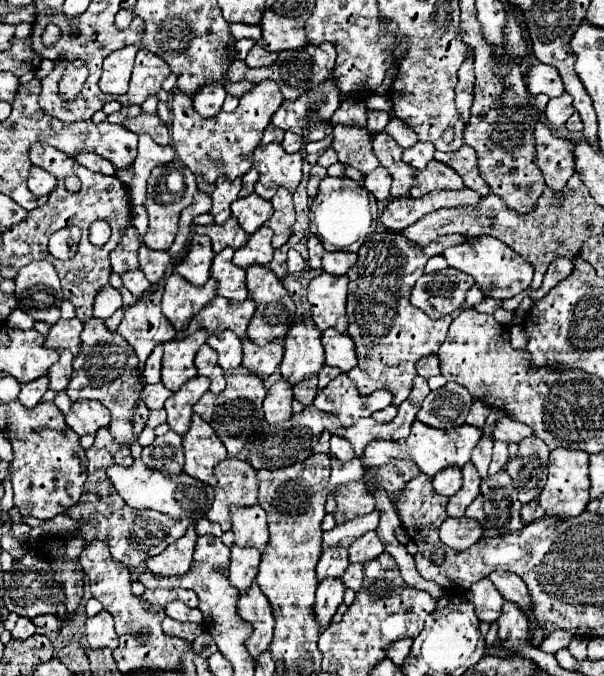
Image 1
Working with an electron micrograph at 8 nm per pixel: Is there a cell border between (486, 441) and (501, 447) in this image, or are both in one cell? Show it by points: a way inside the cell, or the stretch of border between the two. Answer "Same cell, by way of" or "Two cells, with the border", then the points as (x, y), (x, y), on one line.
Two cells, with the border (490, 475), (488, 473), (488, 469), (492, 460), (494, 441)

